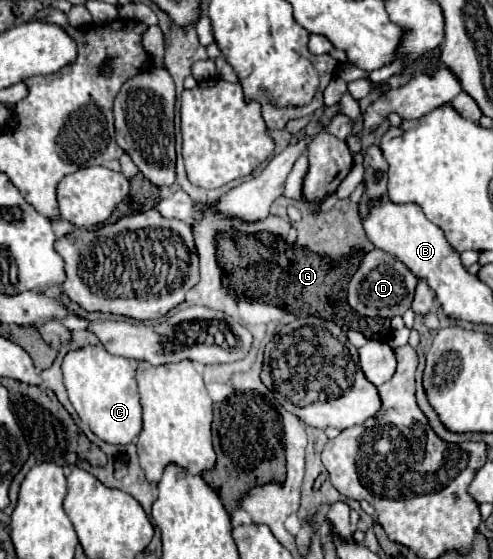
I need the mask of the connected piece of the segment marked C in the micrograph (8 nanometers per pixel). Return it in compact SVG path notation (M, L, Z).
M84 345L64 355L62 373L70 403L94 435L114 445L134 441L142 427L142 413L134 381L134 363L130 359L110 355L102 345Z

